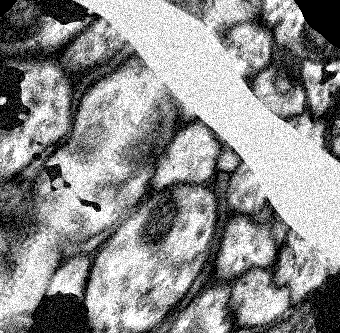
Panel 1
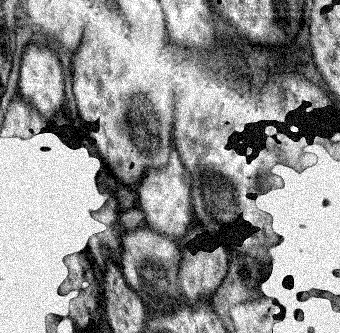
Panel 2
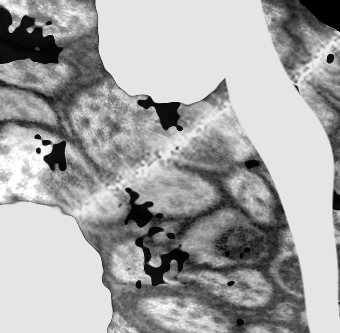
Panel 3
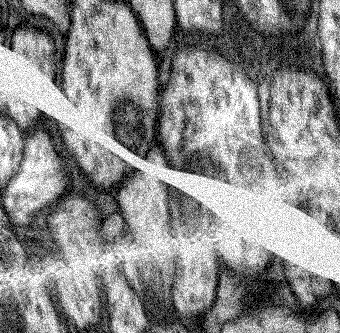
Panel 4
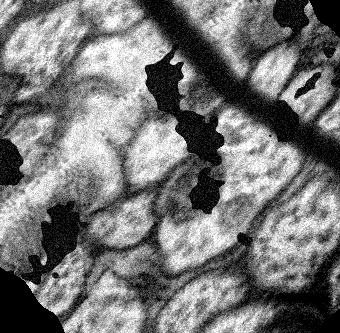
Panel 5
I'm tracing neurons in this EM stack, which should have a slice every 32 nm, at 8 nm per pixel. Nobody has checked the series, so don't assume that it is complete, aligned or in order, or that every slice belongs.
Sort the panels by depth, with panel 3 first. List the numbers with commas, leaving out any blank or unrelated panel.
3, 2, 5, 4, 1

